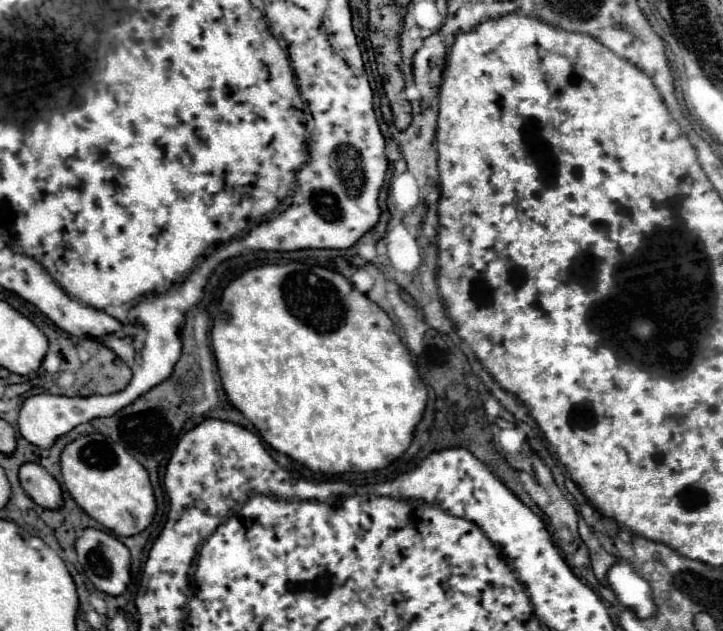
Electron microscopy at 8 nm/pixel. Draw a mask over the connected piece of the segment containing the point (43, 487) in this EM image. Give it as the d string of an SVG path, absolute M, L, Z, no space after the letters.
M23 464L23 468L19 468L19 480L23 490L41 508L53 510L63 504L57 480L45 468L39 468L39 464Z

